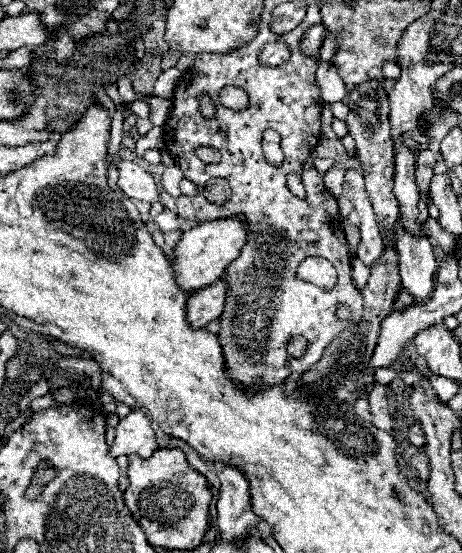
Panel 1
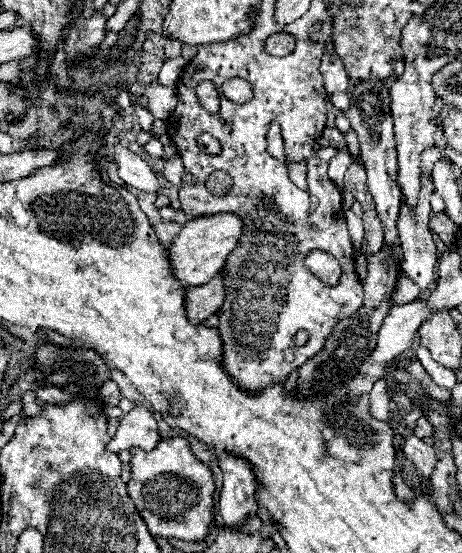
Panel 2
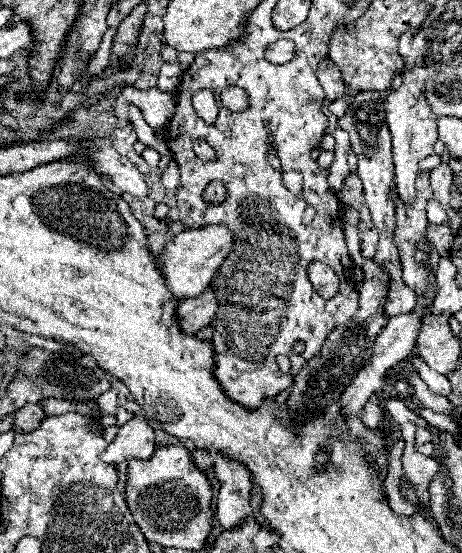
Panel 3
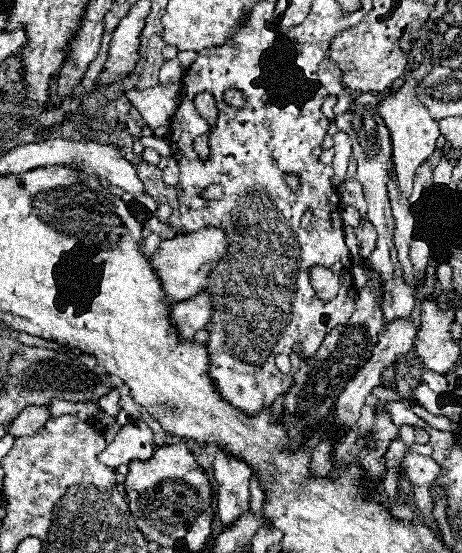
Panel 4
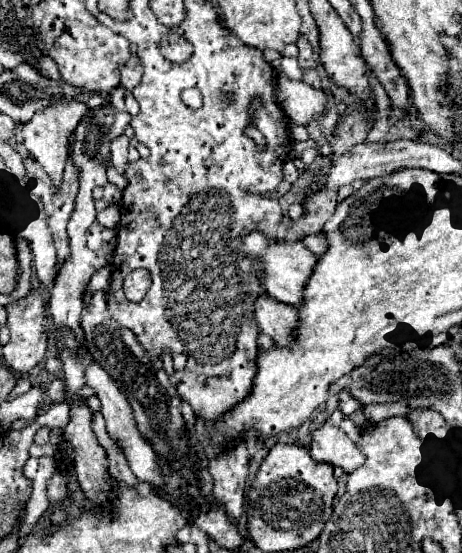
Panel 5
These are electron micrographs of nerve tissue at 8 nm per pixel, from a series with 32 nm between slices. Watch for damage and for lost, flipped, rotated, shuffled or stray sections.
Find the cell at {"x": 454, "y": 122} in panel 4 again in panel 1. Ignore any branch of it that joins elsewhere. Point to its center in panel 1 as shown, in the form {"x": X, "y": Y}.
{"x": 453, "y": 149}

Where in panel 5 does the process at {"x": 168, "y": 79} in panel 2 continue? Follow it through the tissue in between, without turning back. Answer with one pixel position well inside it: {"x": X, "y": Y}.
{"x": 289, "y": 66}

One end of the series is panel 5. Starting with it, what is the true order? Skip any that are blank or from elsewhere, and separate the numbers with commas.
5, 4, 3, 2, 1

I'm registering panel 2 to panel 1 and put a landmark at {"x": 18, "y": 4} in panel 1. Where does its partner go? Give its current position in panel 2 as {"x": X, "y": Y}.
{"x": 15, "y": 12}

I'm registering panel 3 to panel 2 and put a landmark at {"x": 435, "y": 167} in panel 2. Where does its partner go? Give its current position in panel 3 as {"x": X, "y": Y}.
{"x": 432, "y": 175}

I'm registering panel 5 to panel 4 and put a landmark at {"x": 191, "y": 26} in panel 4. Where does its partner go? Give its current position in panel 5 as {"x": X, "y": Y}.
{"x": 270, "y": 26}

